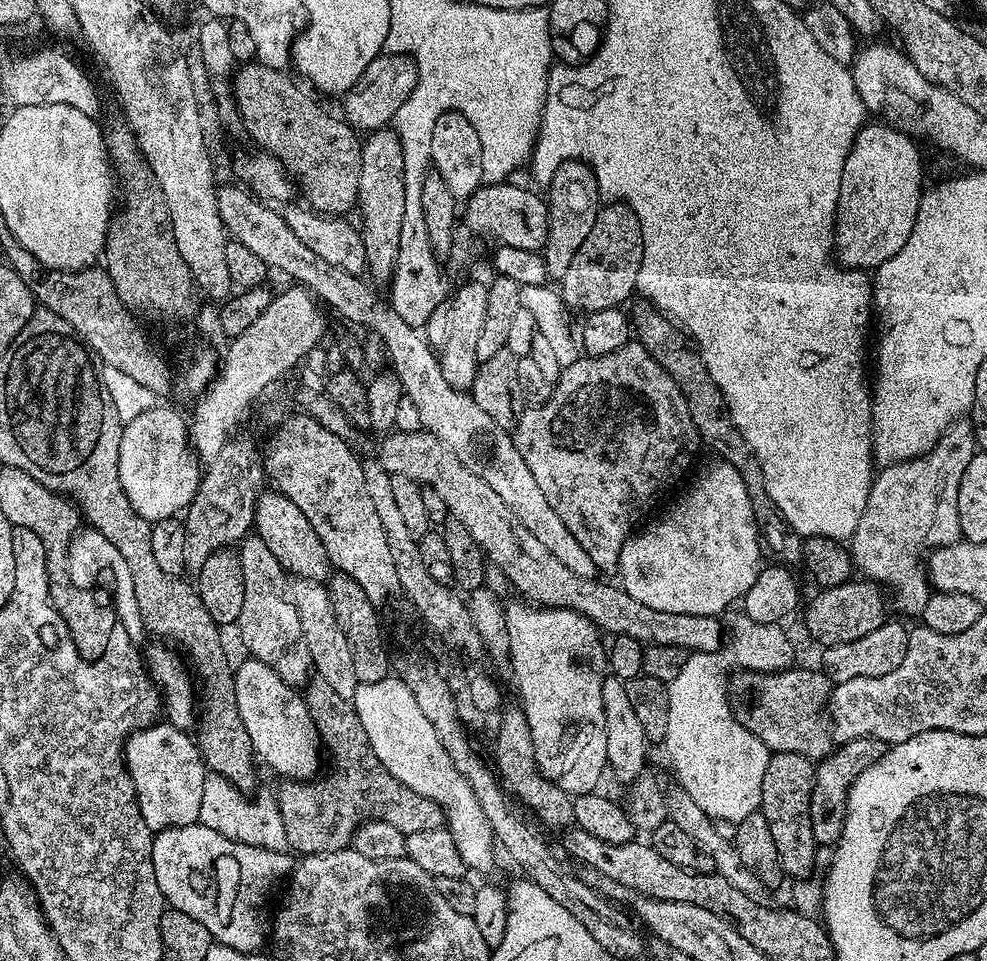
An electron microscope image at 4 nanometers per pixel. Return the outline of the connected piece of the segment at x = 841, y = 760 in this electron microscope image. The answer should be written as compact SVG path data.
M863 736L857 740L843 741L839 746L833 747L832 751L815 765L816 777L812 779L810 798L810 822L817 845L835 845L844 825L844 801L848 798L848 791L854 778L858 778L858 774L862 774L866 766L878 762L878 758L882 758L885 750L886 745L883 740L873 740L871 736Z

